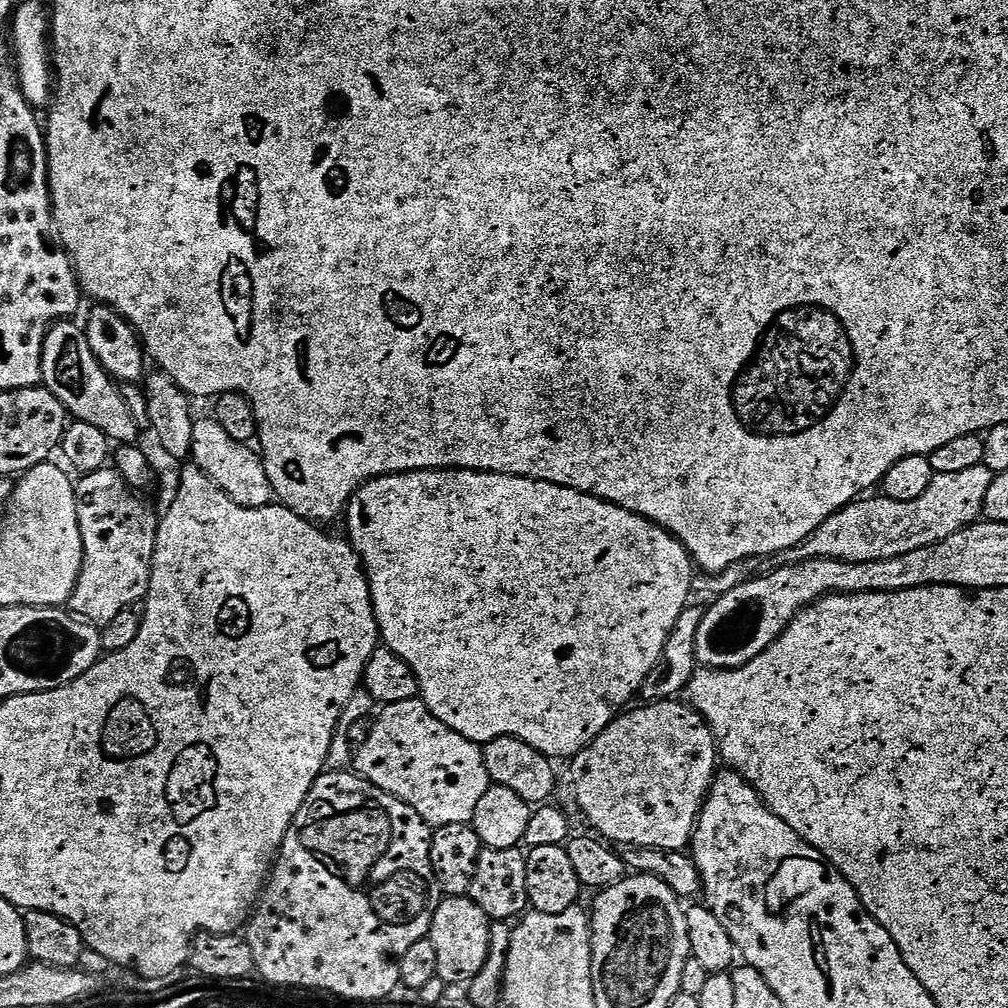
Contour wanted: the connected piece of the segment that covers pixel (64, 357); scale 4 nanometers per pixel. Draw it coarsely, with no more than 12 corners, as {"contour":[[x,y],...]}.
{"contour":[[54,324],[42,381],[73,421],[132,446],[142,435],[87,331]]}

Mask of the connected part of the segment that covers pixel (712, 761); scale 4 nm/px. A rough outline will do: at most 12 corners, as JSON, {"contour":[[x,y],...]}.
{"contour":[[621,712],[571,757],[591,831],[683,852],[718,775],[702,714]]}

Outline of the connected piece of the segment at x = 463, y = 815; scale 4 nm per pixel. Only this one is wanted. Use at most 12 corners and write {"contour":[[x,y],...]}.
{"contour":[[419,698],[383,705],[354,768],[430,826],[471,824],[483,747]]}

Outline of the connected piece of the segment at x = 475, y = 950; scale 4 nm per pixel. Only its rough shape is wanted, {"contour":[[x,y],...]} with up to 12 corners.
{"contour":[[471,895],[444,896],[427,939],[446,986],[486,966],[493,921]]}

